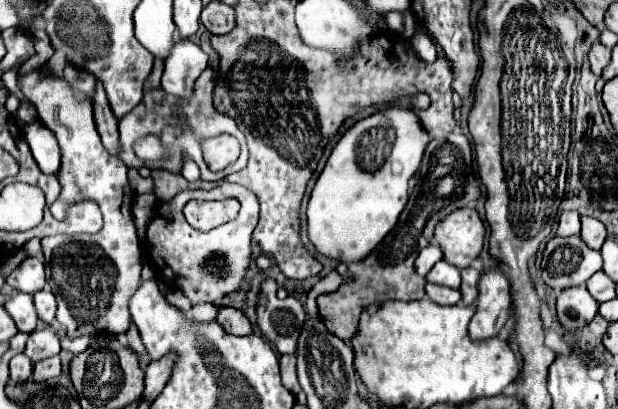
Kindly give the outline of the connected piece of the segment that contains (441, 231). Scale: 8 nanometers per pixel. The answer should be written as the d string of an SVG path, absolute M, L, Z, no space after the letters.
M459 208L435 226L435 242L443 250L443 260L457 268L467 268L481 252L485 224L477 210Z

